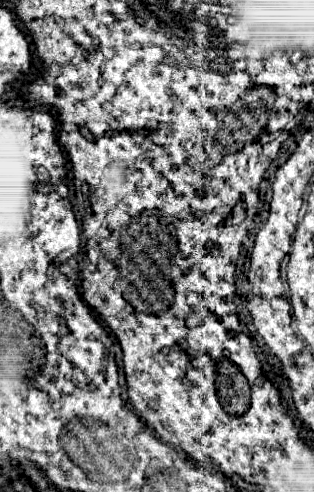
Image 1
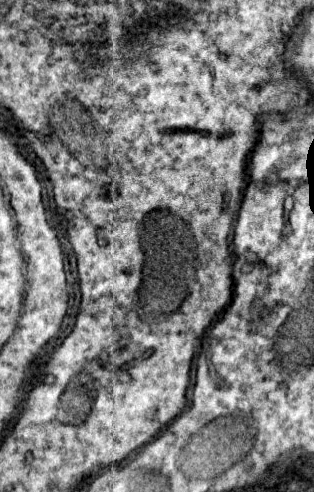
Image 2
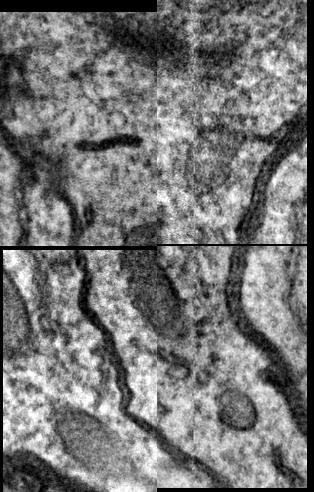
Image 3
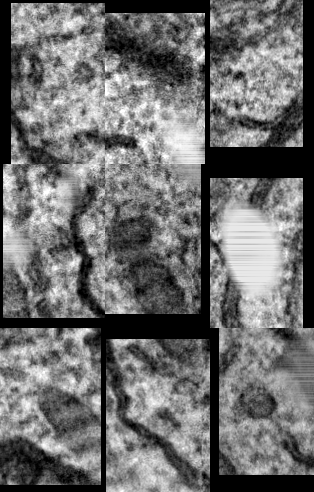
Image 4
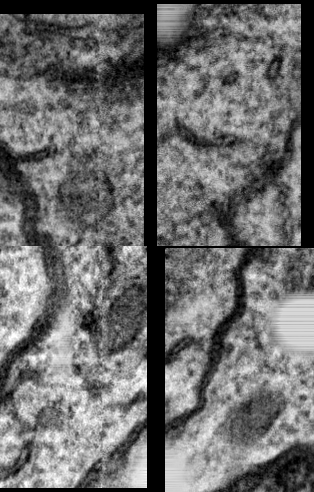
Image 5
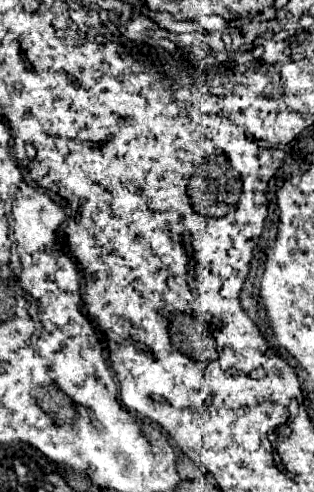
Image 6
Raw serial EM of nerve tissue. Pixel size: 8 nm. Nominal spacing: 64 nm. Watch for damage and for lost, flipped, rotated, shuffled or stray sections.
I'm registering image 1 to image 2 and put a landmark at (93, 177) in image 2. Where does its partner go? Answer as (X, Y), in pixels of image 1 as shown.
(220, 177)

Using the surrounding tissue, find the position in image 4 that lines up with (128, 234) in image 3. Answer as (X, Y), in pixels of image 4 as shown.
(120, 208)

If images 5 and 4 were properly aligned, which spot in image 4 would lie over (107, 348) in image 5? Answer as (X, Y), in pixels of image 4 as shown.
(196, 363)

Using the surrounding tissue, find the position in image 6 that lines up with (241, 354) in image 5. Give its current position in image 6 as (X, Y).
(80, 352)

